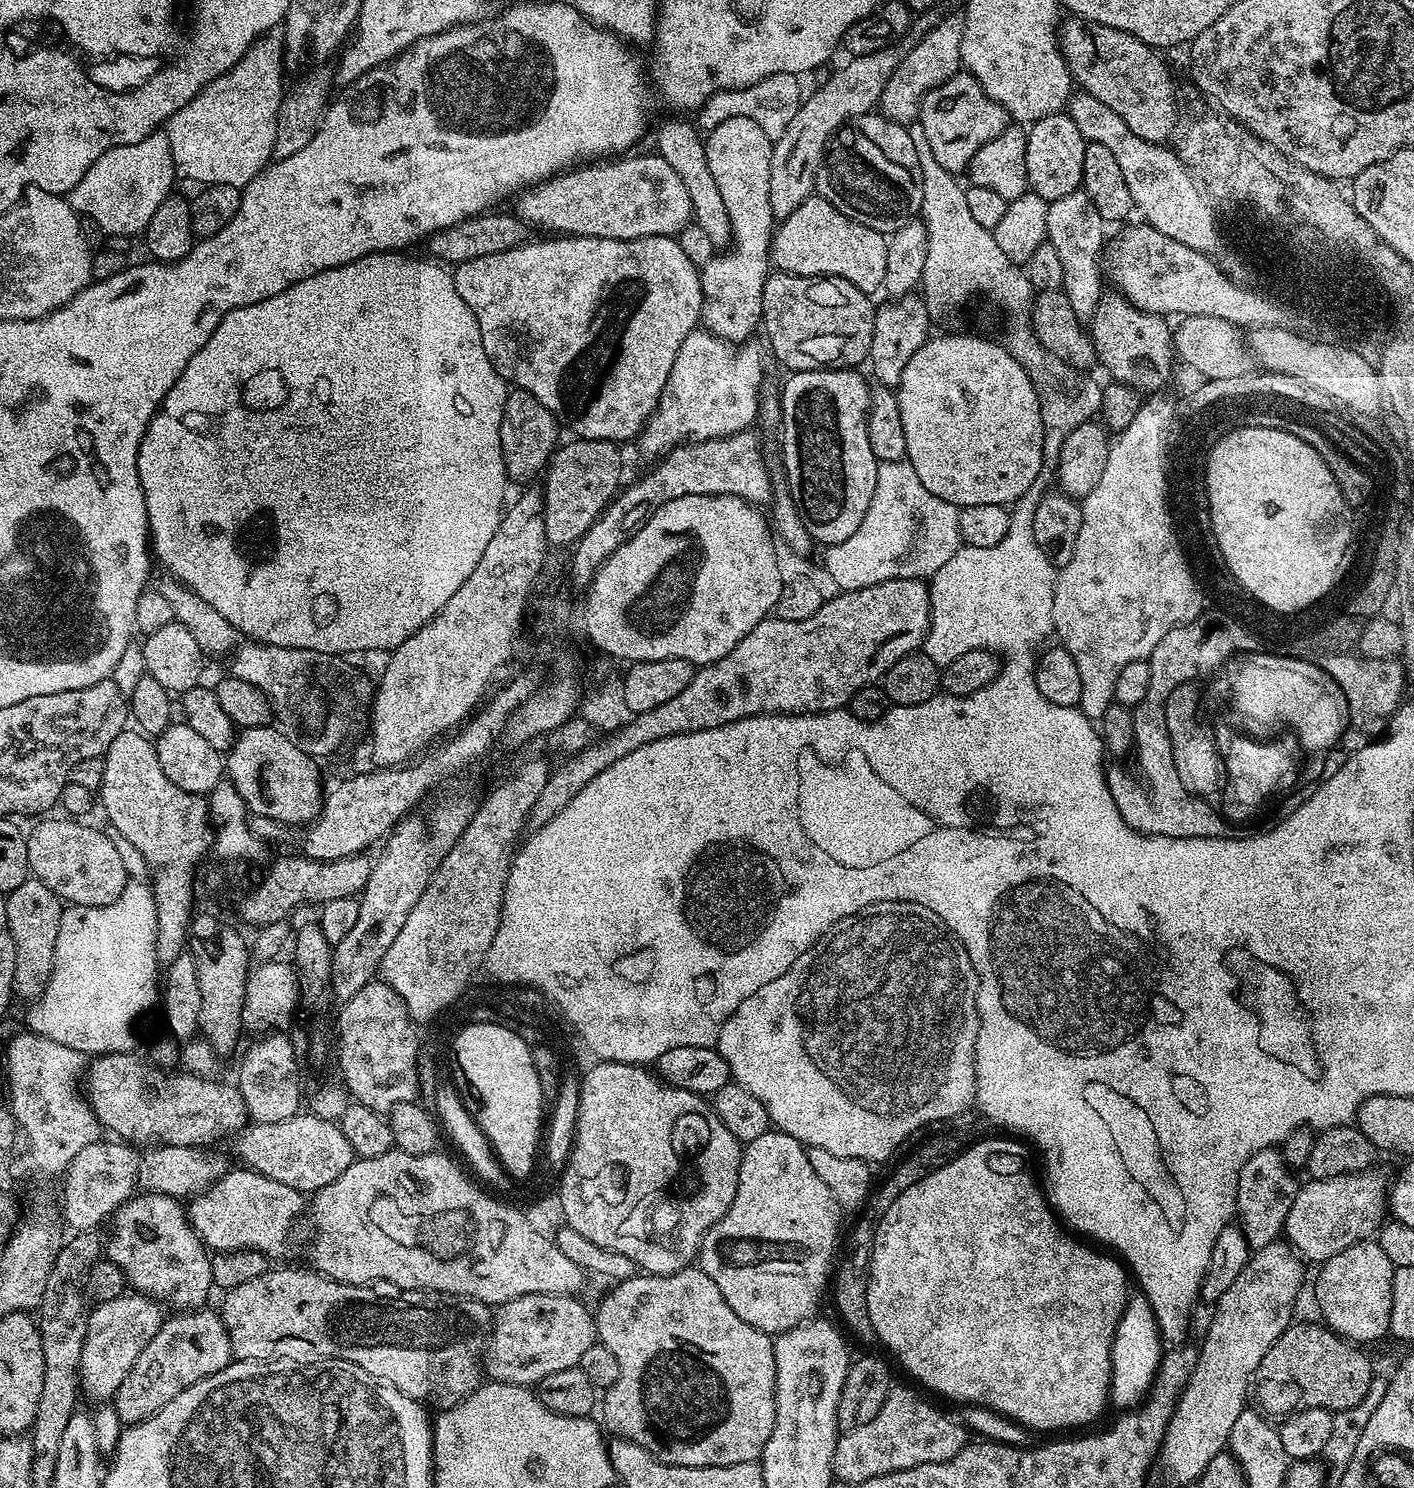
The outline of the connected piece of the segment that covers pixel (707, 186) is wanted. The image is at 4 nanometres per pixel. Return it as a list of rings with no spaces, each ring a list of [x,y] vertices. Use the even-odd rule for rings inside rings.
[[[664,120],[656,132],[655,151],[662,158],[666,158],[666,162],[670,162],[674,170],[678,170],[678,178],[686,182],[686,194],[690,194],[692,203],[693,221],[705,234],[710,234],[713,249],[727,249],[732,242],[730,216],[726,214],[722,194],[718,194],[718,186],[714,183],[714,177],[710,175],[710,166],[706,166],[704,140],[701,133],[684,120]]]

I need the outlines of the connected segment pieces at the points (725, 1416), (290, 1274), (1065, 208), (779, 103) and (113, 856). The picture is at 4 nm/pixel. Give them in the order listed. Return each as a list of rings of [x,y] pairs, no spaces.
[[[689,1266],[682,1269],[681,1272],[675,1272],[669,1276],[650,1276],[647,1274],[638,1274],[629,1280],[621,1280],[613,1283],[612,1288],[608,1292],[608,1297],[601,1302],[597,1308],[594,1308],[594,1319],[596,1322],[596,1334],[599,1343],[606,1346],[606,1350],[610,1350],[610,1354],[614,1354],[614,1359],[618,1361],[618,1382],[614,1382],[614,1386],[606,1389],[602,1396],[602,1408],[604,1404],[604,1420],[602,1424],[609,1433],[615,1434],[621,1440],[629,1440],[638,1446],[642,1446],[642,1450],[650,1450],[650,1454],[654,1454],[654,1458],[658,1458],[667,1464],[674,1466],[690,1466],[691,1468],[729,1468],[735,1464],[751,1464],[759,1461],[764,1454],[764,1447],[770,1438],[770,1434],[774,1430],[774,1422],[776,1421],[776,1349],[774,1340],[771,1335],[762,1330],[758,1330],[754,1326],[750,1326],[750,1322],[742,1322],[742,1318],[738,1318],[738,1314],[734,1314],[734,1310],[730,1310],[730,1306],[726,1306],[726,1298],[722,1298],[722,1290],[718,1290],[718,1286],[714,1286],[714,1281],[710,1279],[699,1266]]]
[[[273,1267],[253,1281],[223,1293],[224,1305],[219,1305],[218,1311],[228,1331],[232,1355],[236,1360],[264,1362],[269,1359],[272,1347],[279,1340],[301,1340],[317,1352],[317,1357],[354,1362],[375,1380],[381,1380],[410,1398],[429,1405],[432,1403],[436,1410],[453,1408],[480,1387],[482,1353],[494,1319],[489,1305],[465,1296],[448,1296],[445,1292],[413,1292],[391,1286],[340,1284],[315,1270],[307,1271]]]
[[[1083,190],[1068,194],[1065,198],[1051,201],[1047,210],[1047,243],[1054,246],[1062,263],[1063,282],[1061,289],[1071,309],[1083,324],[1089,323],[1104,295],[1102,255],[1106,244],[1104,236],[1106,221],[1098,214],[1097,207]]]
[[[783,72],[771,75],[769,78],[763,79],[762,82],[755,83],[754,86],[732,91],[720,91],[718,94],[712,95],[700,109],[697,109],[697,127],[701,131],[709,132],[729,118],[749,118],[753,119],[765,131],[766,136],[775,142],[786,132],[786,127],[804,101],[804,93],[802,94],[799,80],[801,79],[795,73]]]
[[[52,818],[41,819],[44,821],[26,836],[31,875],[54,890],[68,906],[106,906],[114,902],[130,883],[114,842],[91,823],[76,818],[48,819]]]

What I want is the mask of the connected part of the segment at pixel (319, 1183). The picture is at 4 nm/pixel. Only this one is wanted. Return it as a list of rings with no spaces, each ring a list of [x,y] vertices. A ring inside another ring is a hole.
[[[297,1114],[286,1122],[249,1123],[235,1137],[234,1143],[241,1165],[305,1194],[330,1186],[354,1159],[350,1142],[346,1142],[346,1134],[342,1134],[339,1123],[311,1114]]]

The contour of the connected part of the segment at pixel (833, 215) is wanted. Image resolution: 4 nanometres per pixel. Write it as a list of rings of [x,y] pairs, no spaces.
[[[813,194],[790,218],[775,225],[770,260],[781,272],[794,276],[837,276],[858,286],[858,290],[875,294],[884,287],[887,249],[885,233],[846,218],[830,202]]]

